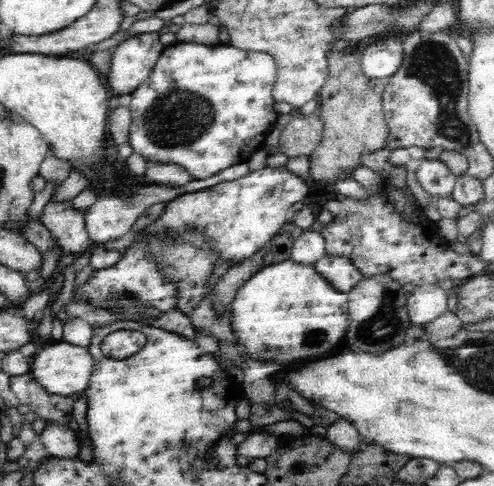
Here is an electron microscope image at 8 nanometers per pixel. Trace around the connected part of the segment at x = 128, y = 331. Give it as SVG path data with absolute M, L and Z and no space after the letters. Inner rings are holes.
M119 327L118 330L111 331L111 335L105 336L102 341L102 352L107 357L113 359L131 357L147 341L145 335L136 333L133 328Z

